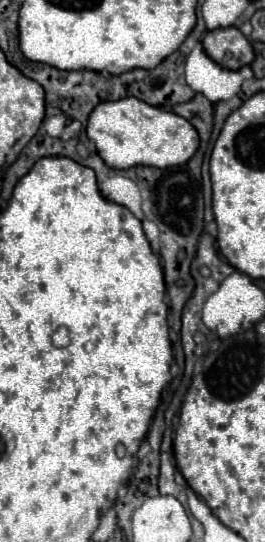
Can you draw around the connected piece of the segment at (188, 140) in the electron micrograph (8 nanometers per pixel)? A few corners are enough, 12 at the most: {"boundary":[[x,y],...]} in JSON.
{"boundary":[[101,102],[87,138],[109,168],[169,168],[199,146],[181,116]]}

